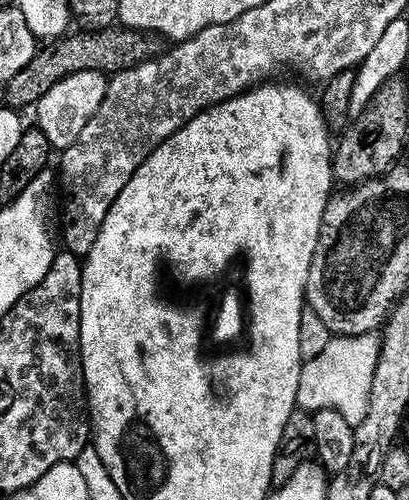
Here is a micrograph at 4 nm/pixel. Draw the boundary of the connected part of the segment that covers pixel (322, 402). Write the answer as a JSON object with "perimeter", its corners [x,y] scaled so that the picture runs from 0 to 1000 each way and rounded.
{"perimeter":[[[924,666],[809,678],[790,706],[741,728],[733,742],[729,818],[760,830],[809,818],[841,830],[841,838],[851,838],[861,852],[885,846],[890,830],[900,826],[927,696]]]}

